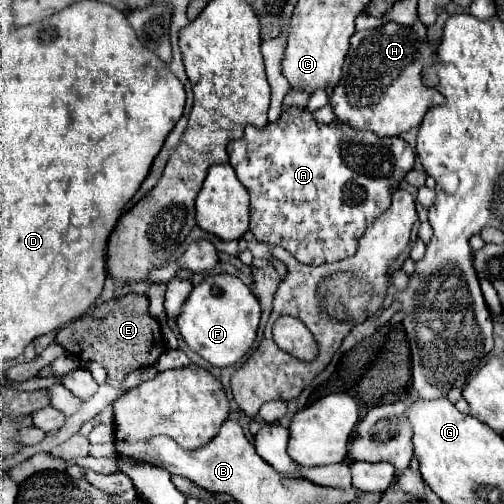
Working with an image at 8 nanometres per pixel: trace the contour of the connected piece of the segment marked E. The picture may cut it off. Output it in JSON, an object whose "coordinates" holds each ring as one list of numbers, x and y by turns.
{"coordinates":[[125,294,117,300,103,302,85,316,71,322,67,328,61,328,55,336,55,342,79,360,83,358,85,362,99,362,107,370,107,384,119,386,131,370,155,366,159,356,167,350,161,338,159,324,155,318,151,318,147,308,149,300,141,294]]}

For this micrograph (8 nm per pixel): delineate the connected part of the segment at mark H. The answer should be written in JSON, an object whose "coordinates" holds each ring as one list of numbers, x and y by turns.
{"coordinates":[[387,22,375,30,355,32,341,84,331,96,335,116,355,130,371,130,377,136,399,136,419,126,433,106,443,104,443,96,421,82,421,70,429,60,435,60,435,50,429,42,415,38,409,26]]}

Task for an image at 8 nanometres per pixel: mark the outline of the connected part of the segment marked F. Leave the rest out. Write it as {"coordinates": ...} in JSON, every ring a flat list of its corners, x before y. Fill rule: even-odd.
{"coordinates":[[219,274,219,276,207,276,199,286,191,290,185,308,181,310,181,318,177,318,177,328,181,338,189,344,189,348,195,350,211,366,235,366,247,354,247,350,253,346,257,338,259,316,261,316,261,308,255,294,249,290,249,286,245,286,235,276]]}

